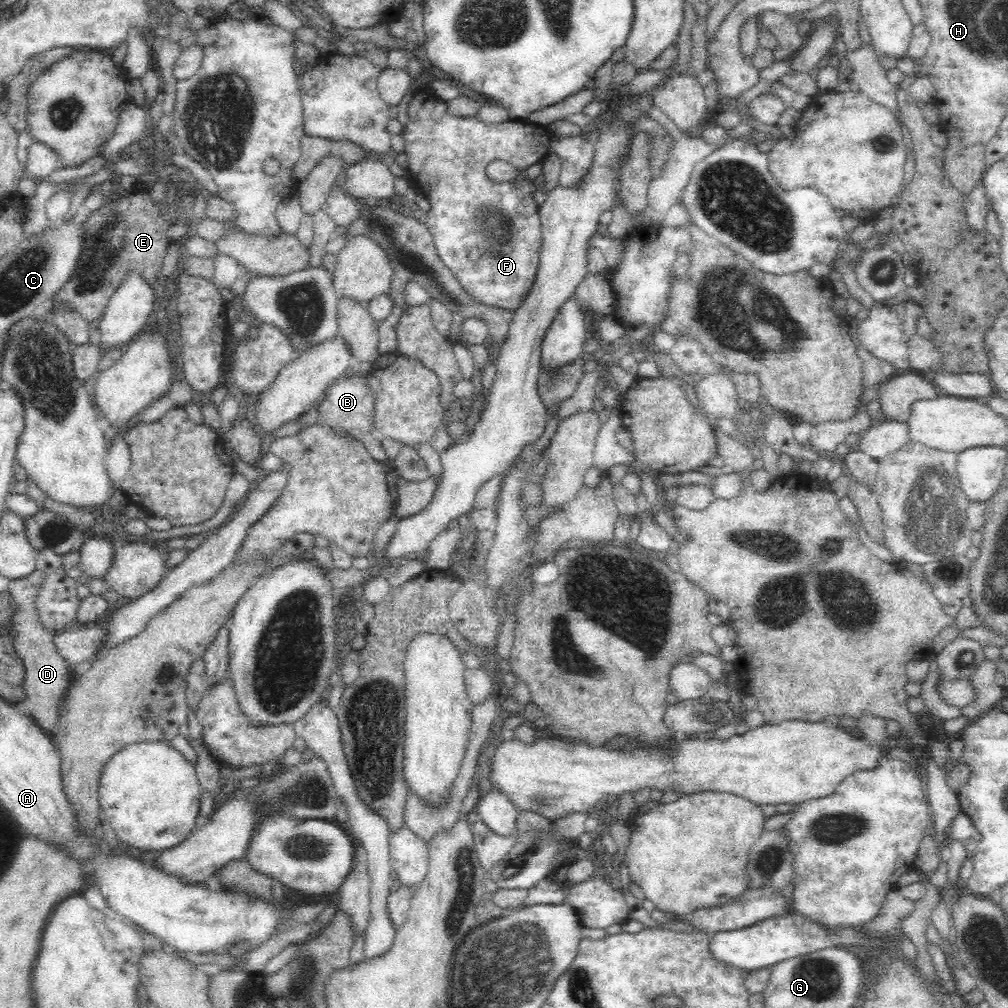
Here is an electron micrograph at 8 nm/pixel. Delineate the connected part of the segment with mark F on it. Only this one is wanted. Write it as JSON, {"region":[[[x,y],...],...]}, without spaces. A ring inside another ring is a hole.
{"region":[[[429,89],[416,90],[408,104],[408,122],[406,126],[402,128],[402,138],[404,139],[404,156],[402,157],[402,164],[409,171],[412,177],[413,183],[419,186],[424,191],[427,199],[429,200],[429,209],[427,212],[426,228],[432,233],[432,237],[435,243],[437,254],[439,255],[442,262],[446,266],[452,269],[452,273],[458,277],[458,281],[470,296],[474,299],[484,303],[488,306],[495,306],[496,308],[504,308],[511,312],[518,310],[522,306],[522,302],[528,298],[532,286],[534,286],[536,280],[536,274],[538,274],[538,266],[540,264],[540,252],[543,244],[542,239],[542,221],[540,221],[540,206],[536,204],[534,198],[534,192],[536,192],[536,184],[533,184],[534,179],[527,178],[527,176],[516,176],[512,182],[500,182],[496,183],[490,180],[486,175],[486,168],[490,165],[490,162],[494,162],[496,159],[500,159],[509,163],[516,169],[516,171],[526,171],[530,166],[538,164],[544,157],[546,157],[550,151],[553,135],[546,128],[546,126],[533,125],[530,122],[524,122],[521,120],[509,120],[502,122],[501,124],[485,124],[478,120],[478,117],[454,117],[448,115],[448,107],[446,102],[441,98],[437,97]],[[470,250],[481,250],[482,254],[472,260],[470,258]]]}

